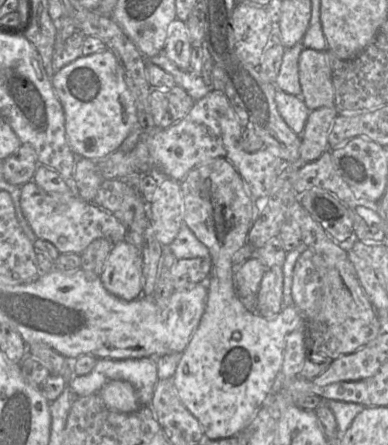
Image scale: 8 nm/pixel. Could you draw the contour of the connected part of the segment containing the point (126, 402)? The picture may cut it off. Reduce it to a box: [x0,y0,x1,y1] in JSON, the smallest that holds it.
[98,381,142,413]

